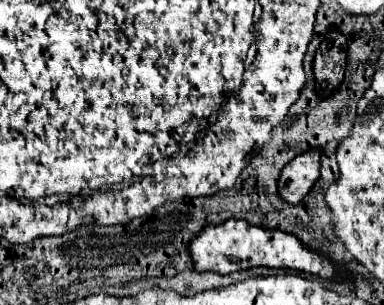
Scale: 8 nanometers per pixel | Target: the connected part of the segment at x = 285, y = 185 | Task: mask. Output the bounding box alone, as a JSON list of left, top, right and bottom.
[280,150,320,204]

